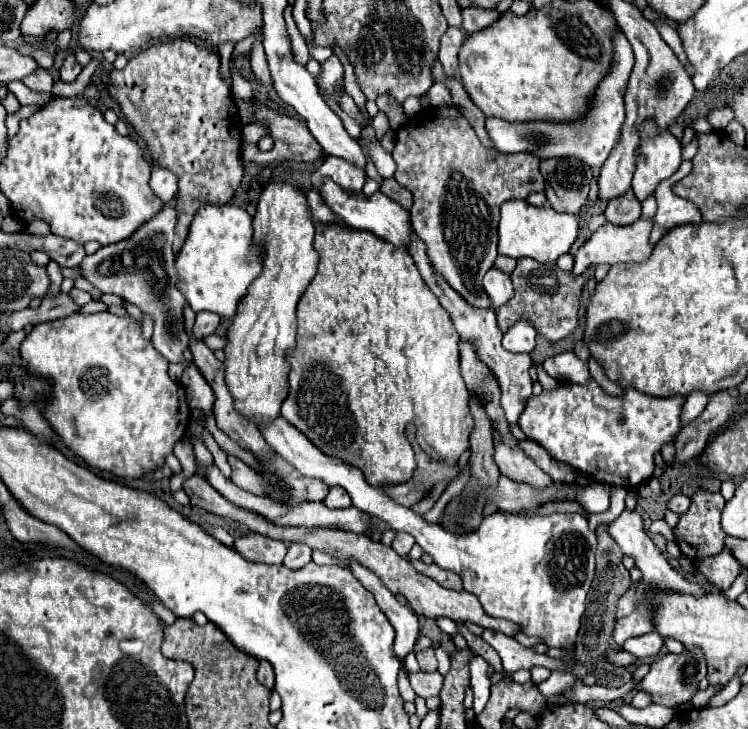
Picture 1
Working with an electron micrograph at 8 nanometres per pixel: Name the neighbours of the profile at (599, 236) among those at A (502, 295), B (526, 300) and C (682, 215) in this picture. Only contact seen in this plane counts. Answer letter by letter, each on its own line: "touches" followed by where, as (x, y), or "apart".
A: apart
B: touches (583, 271)
C: touches (650, 233)

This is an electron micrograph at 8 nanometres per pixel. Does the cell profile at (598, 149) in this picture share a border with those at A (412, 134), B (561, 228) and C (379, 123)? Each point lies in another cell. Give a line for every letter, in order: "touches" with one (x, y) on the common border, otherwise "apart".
A: touches (517, 152)
B: apart
C: apart

